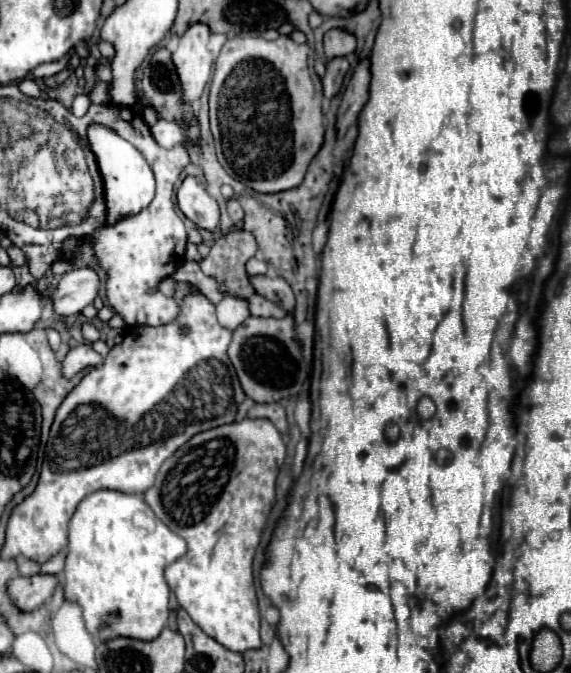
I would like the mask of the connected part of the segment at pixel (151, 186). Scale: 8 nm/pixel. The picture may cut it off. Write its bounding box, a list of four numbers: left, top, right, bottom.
[87,125,155,225]

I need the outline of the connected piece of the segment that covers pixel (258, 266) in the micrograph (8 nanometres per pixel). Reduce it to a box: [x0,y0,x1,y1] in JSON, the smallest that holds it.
[247,259,269,275]

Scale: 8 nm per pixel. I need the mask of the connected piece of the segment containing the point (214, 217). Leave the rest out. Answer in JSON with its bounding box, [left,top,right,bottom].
[177,177,219,231]

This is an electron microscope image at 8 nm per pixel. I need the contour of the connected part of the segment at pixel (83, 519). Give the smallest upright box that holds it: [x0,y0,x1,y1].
[63,489,185,645]

